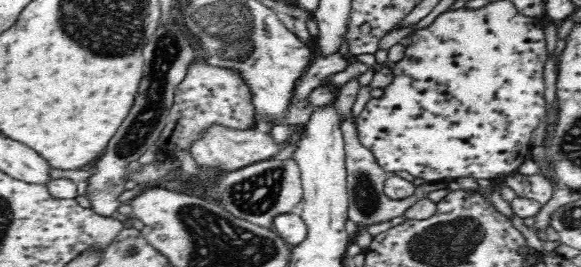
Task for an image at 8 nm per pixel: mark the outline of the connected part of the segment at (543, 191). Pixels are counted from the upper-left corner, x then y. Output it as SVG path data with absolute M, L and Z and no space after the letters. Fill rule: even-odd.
M515 172L504 176L504 178L506 186L514 190L517 197L530 198L542 205L547 204L553 198L554 183L540 174L525 176Z

